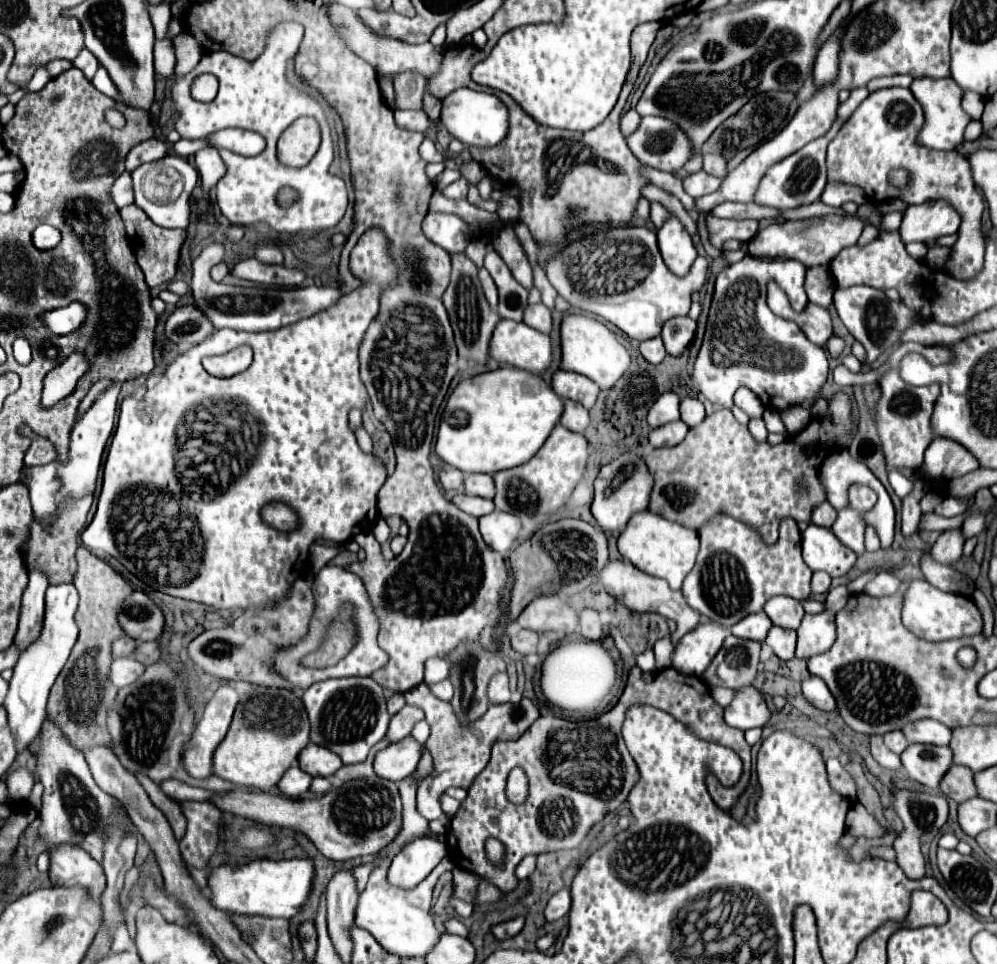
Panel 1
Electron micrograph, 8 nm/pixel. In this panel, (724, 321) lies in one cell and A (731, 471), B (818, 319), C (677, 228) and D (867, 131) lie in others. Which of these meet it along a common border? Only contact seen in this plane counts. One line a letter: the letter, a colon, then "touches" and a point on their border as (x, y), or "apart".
A: touches (723, 407)
B: touches (805, 335)
C: apart
D: apart

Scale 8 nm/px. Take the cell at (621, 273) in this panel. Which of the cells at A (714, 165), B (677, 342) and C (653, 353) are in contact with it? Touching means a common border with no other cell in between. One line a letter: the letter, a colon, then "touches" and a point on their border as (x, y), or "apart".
A: apart
B: touches (668, 319)
C: touches (650, 338)

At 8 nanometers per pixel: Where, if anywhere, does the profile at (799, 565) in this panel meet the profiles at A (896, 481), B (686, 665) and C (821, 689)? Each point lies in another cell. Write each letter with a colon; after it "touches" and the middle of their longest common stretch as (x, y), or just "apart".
A: apart
B: touches (718, 623)
C: apart

